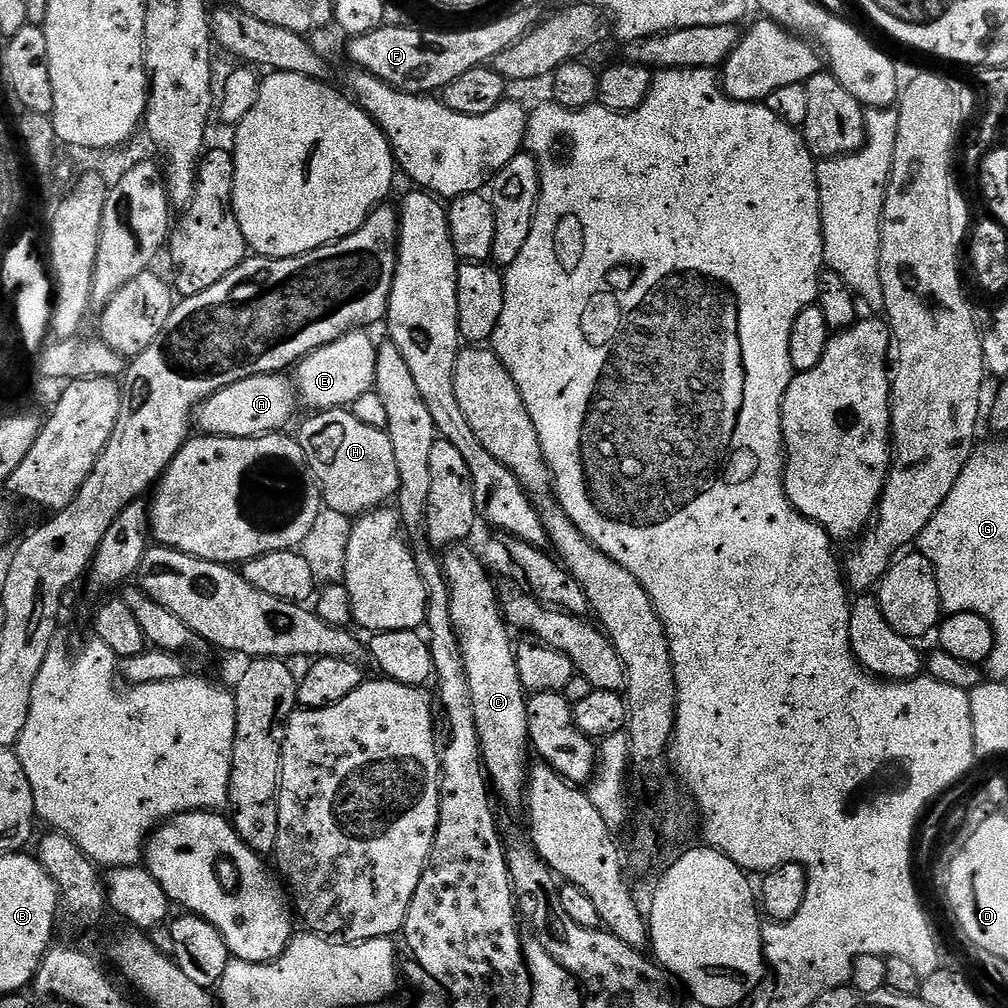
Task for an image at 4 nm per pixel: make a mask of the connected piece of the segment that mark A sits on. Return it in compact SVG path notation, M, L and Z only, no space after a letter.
M284 374L251 376L242 378L210 398L206 398L194 412L194 424L205 436L233 436L246 439L248 436L267 436L284 430L288 419L296 412L298 393L291 379Z

